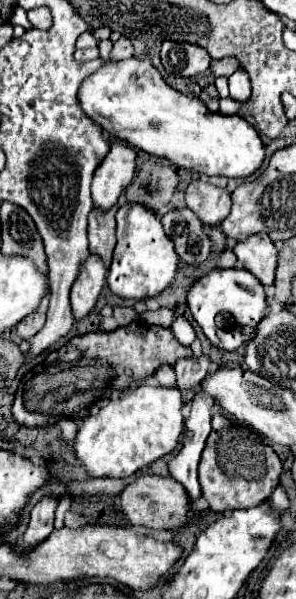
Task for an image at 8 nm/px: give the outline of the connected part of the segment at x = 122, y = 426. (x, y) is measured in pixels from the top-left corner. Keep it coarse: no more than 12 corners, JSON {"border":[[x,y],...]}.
{"border":[[141,384],[89,416],[75,454],[127,478],[175,450],[179,388]]}

